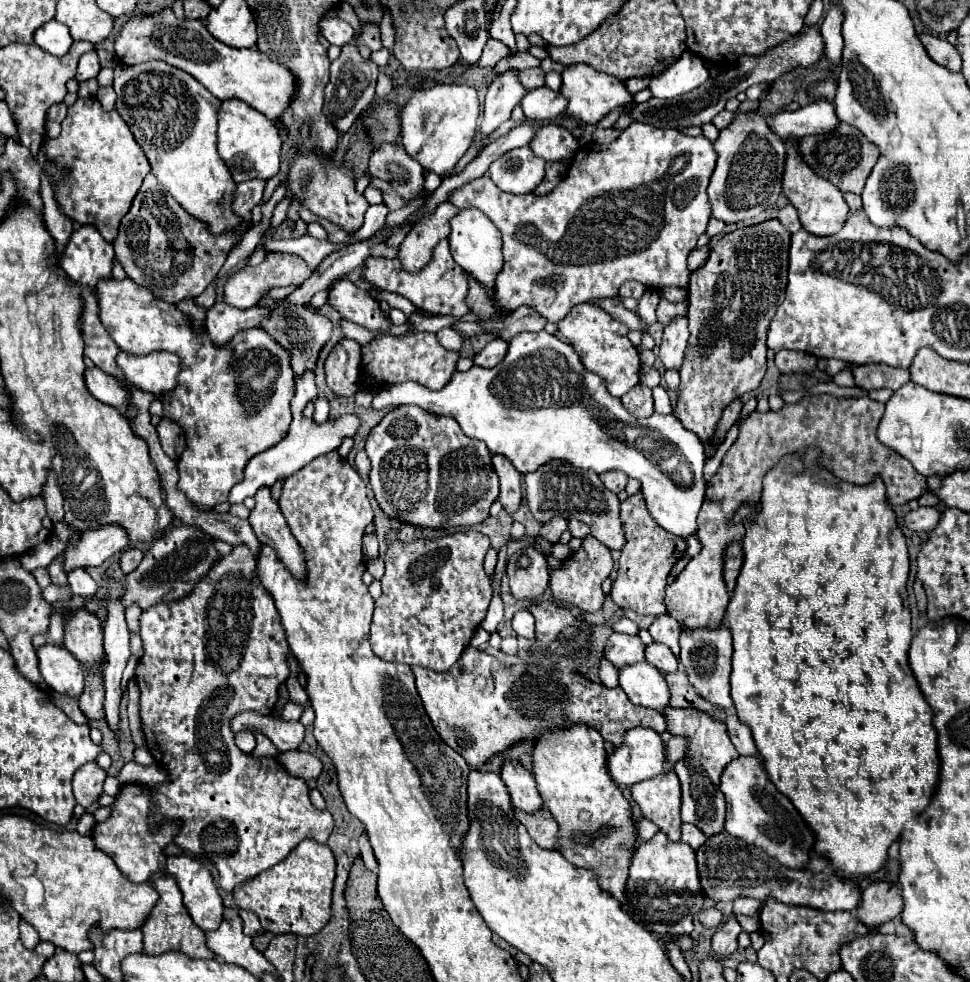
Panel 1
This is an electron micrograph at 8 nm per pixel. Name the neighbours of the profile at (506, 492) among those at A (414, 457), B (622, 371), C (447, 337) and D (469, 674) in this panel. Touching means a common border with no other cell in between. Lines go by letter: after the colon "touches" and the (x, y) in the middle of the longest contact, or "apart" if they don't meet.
A: touches (497, 476)
B: apart
C: apart
D: apart

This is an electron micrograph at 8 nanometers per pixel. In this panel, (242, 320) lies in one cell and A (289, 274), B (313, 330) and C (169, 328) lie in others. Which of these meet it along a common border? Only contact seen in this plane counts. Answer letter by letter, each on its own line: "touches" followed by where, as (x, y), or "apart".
A: touches (239, 307)
B: touches (267, 316)
C: touches (230, 339)

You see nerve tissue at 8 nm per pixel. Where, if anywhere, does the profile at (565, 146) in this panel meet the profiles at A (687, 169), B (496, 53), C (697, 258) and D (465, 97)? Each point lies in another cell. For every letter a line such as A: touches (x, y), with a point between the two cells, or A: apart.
A: touches (575, 154)
B: apart
C: apart
D: apart

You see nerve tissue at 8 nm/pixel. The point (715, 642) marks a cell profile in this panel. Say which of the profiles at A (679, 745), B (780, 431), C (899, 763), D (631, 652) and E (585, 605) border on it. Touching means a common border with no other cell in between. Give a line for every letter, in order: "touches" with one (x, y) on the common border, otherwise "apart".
A: apart
B: touches (704, 626)
C: touches (730, 662)
D: apart
E: apart

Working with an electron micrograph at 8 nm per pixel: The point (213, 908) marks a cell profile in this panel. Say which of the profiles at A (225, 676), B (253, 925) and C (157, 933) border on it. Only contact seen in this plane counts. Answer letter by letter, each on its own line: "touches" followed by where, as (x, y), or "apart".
A: touches (191, 855)
B: apart
C: touches (183, 902)

